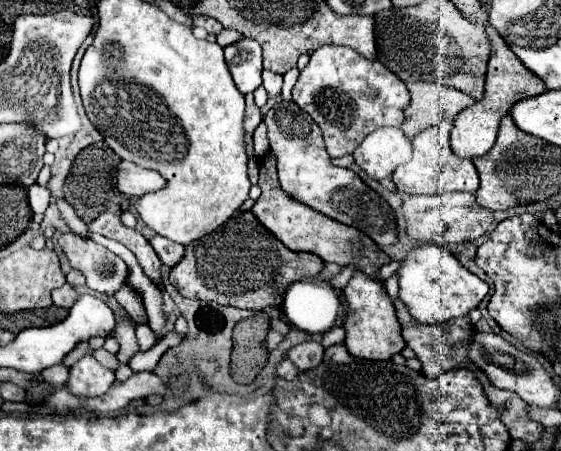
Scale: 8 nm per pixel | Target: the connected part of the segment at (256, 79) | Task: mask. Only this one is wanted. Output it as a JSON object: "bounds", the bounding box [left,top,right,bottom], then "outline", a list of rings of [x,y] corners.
{"bounds":[225,38,261,94],"outline":[[[241,38],[239,42],[225,46],[225,62],[231,70],[235,86],[243,94],[261,86],[261,44],[249,38]]]}

